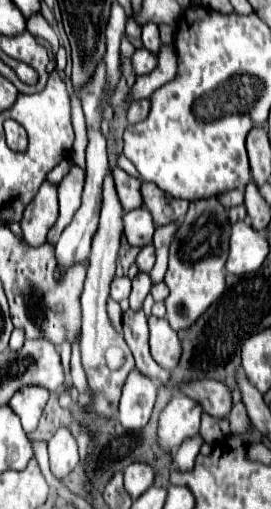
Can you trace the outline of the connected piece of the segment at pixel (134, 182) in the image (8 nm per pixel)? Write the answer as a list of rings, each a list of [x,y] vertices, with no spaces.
[[[119,166],[113,168],[113,178],[115,178],[117,194],[119,194],[119,200],[121,200],[125,212],[143,206],[143,196],[139,194],[139,186],[141,186],[139,178],[127,176],[125,170],[121,170]]]

